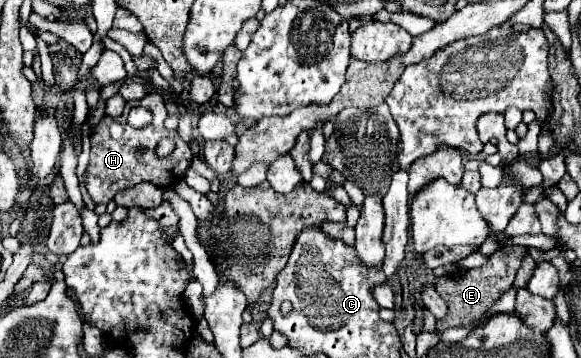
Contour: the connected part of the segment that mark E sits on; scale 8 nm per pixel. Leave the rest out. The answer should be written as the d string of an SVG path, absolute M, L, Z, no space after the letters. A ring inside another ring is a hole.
M508 245L498 249L494 255L488 257L488 263L478 267L478 269L468 269L460 277L454 275L444 275L436 279L436 291L442 295L442 299L448 305L448 315L436 323L436 329L448 329L448 327L480 327L484 325L490 315L490 307L512 287L516 271L522 265L522 259L528 257L528 247L522 245Z

